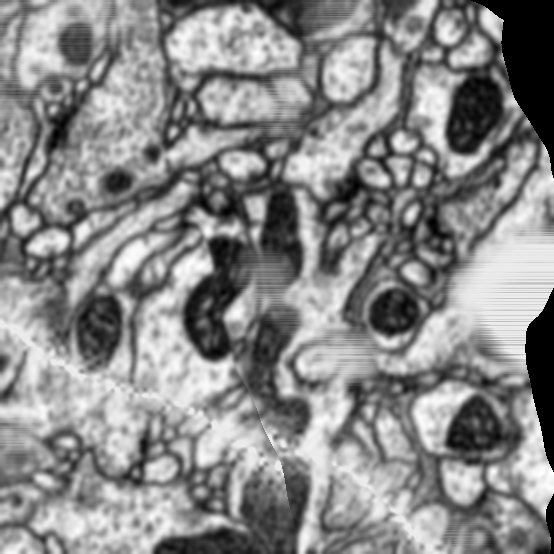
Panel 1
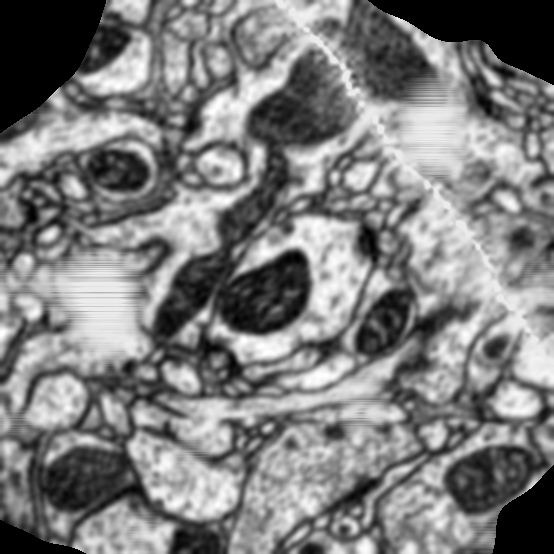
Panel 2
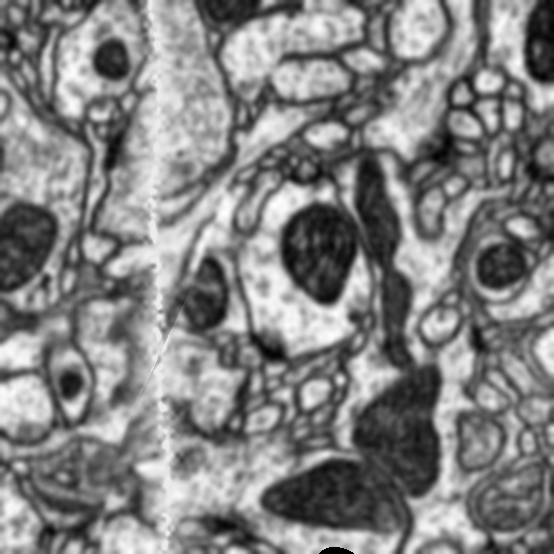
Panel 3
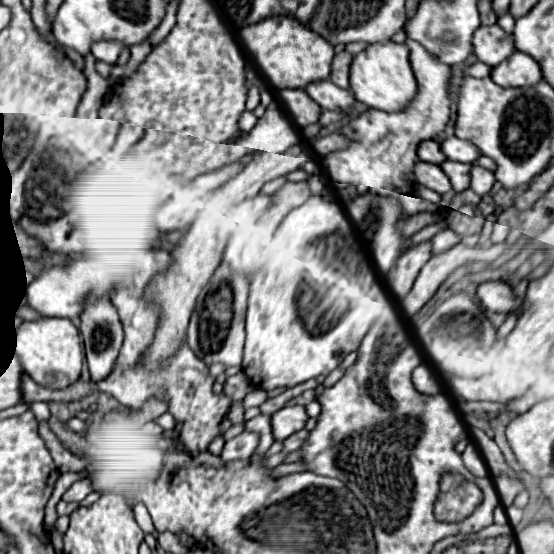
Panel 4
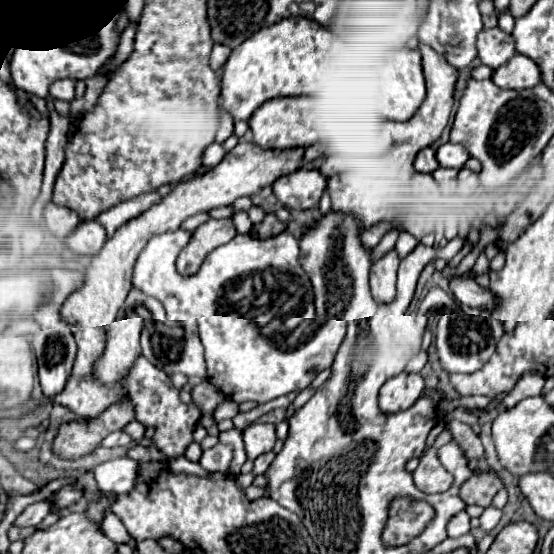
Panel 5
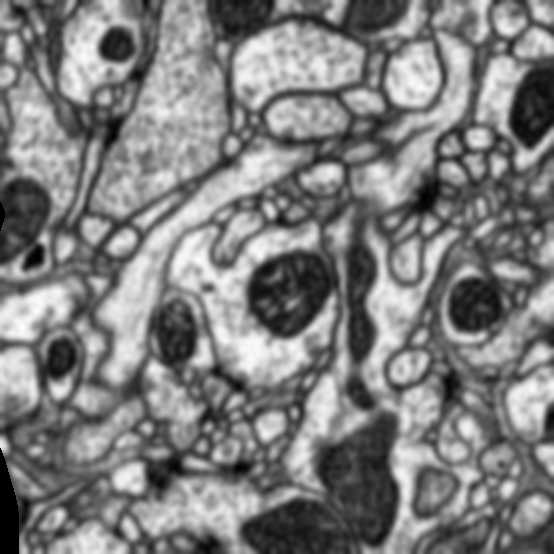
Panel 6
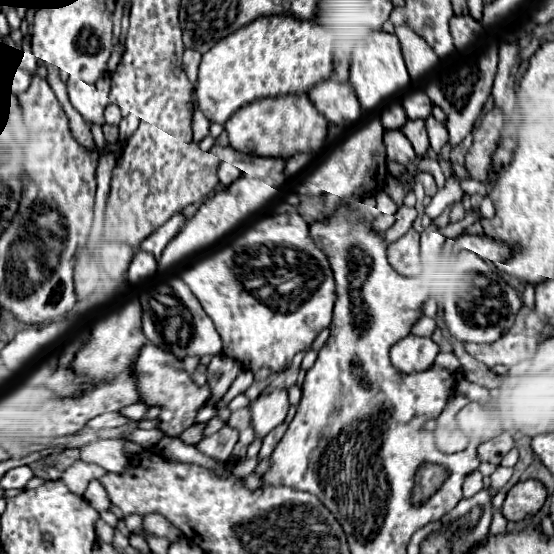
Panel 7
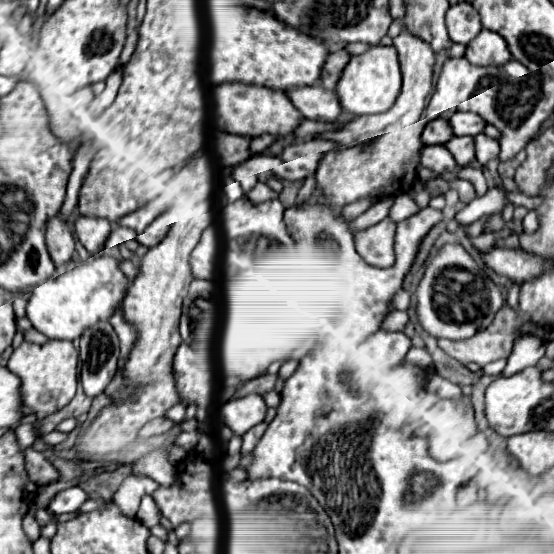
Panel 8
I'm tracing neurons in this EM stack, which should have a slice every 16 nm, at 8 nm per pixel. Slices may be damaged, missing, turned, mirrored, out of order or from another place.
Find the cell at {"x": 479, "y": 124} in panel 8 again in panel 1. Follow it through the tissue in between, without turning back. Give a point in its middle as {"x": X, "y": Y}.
{"x": 402, "y": 142}

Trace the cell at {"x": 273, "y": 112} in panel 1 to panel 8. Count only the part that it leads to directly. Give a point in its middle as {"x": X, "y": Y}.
{"x": 247, "y": 112}

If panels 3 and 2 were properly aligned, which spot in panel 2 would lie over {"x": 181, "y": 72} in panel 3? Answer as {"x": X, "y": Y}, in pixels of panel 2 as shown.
{"x": 272, "y": 506}

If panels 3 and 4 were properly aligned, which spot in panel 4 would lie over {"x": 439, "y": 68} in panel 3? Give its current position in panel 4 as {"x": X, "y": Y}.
{"x": 404, "y": 122}

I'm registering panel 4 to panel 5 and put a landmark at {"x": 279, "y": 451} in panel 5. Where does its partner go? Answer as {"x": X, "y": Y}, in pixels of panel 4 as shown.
{"x": 311, "y": 428}

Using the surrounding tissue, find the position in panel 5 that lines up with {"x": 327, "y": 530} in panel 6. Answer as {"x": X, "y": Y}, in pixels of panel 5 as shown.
{"x": 298, "y": 550}

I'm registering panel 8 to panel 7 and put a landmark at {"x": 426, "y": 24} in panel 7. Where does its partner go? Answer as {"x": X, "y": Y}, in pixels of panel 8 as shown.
{"x": 423, "y": 25}

